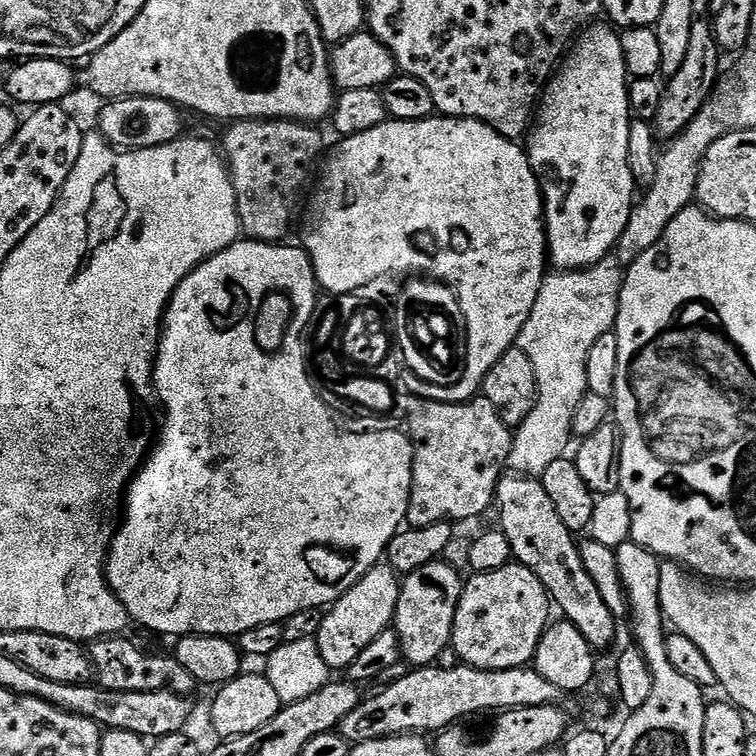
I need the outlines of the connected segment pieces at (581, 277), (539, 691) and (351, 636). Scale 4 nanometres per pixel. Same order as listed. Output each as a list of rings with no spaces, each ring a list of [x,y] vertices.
[[[615,258],[600,260],[588,268],[571,270],[552,270],[545,275],[538,298],[534,302],[534,310],[530,310],[530,318],[526,318],[526,326],[522,326],[518,347],[534,366],[536,375],[536,404],[526,414],[526,418],[515,429],[512,437],[512,449],[508,459],[508,468],[521,476],[543,477],[546,466],[550,462],[565,459],[568,443],[574,440],[572,423],[574,412],[588,390],[586,382],[586,354],[590,354],[590,346],[602,338],[602,334],[613,331],[618,318],[620,305],[620,286],[622,283],[622,266]]]
[[[416,666],[405,676],[388,684],[377,696],[361,699],[360,704],[346,718],[342,718],[338,729],[342,739],[349,745],[365,744],[371,740],[381,740],[387,736],[405,734],[431,734],[453,727],[463,716],[475,712],[499,713],[510,708],[537,708],[556,704],[562,693],[558,686],[546,682],[535,667],[511,668],[487,672],[481,668],[455,666]]]
[[[381,562],[324,612],[324,621],[315,641],[329,670],[347,670],[350,662],[354,662],[354,658],[358,658],[358,654],[378,638],[378,634],[389,631],[396,619],[401,583],[397,572],[387,562]]]

